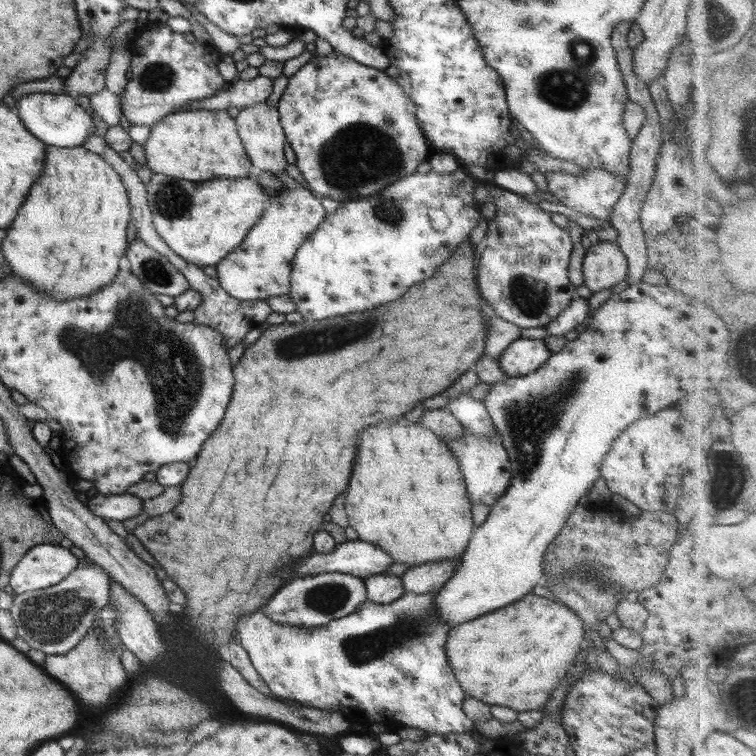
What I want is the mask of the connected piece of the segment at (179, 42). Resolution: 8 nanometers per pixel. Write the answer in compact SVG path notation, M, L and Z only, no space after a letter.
M156 24L152 30L146 30L132 39L129 43L129 50L132 52L129 64L128 84L124 87L124 92L119 95L121 109L124 116L128 118L130 124L136 126L152 127L162 117L174 112L181 111L183 108L191 108L194 100L202 98L212 98L219 95L219 90L228 83L218 72L218 64L223 59L224 54L214 46L209 46L198 42L192 33L182 34L174 32L166 24Z

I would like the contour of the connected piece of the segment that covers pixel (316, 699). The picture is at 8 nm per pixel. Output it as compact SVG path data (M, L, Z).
M406 591L388 604L366 600L354 613L312 629L274 622L258 610L238 617L237 639L278 700L294 700L302 706L340 713L351 724L396 722L398 726L419 728L427 734L463 734L472 731L474 723L462 710L467 694L446 656L445 644L451 627L436 618L434 595Z

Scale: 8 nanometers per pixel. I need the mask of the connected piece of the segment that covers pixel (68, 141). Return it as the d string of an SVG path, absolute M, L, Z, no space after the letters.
M64 93L26 94L17 102L16 109L24 126L45 145L76 148L76 146L83 146L88 136L96 132L92 115L78 105L74 97Z

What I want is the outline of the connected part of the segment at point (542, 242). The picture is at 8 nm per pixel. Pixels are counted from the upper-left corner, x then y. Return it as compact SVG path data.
M481 181L490 188L490 202L496 206L496 216L487 219L486 236L482 241L475 274L477 284L486 306L490 306L497 316L512 322L520 328L540 328L557 318L577 296L576 289L569 282L568 267L573 251L570 233L557 226L550 212L543 211L538 203L524 199L522 195L504 190L490 182Z

